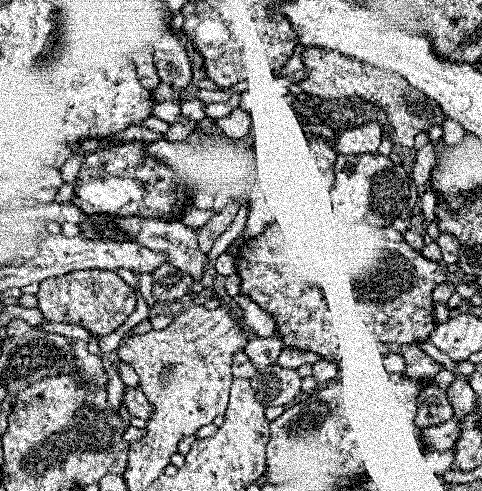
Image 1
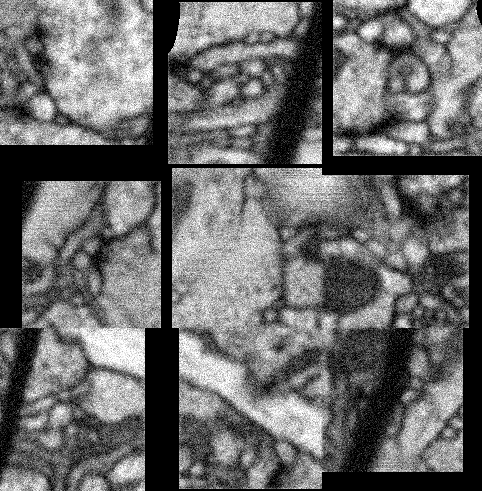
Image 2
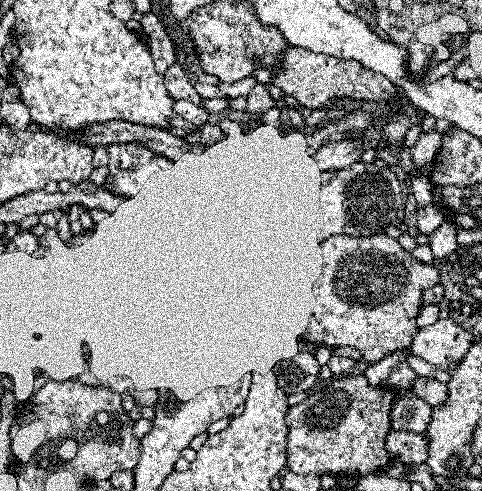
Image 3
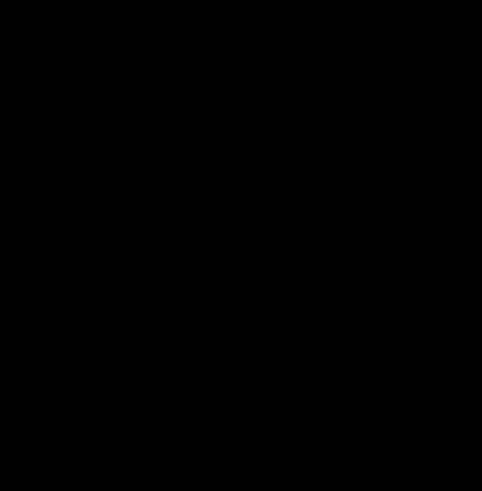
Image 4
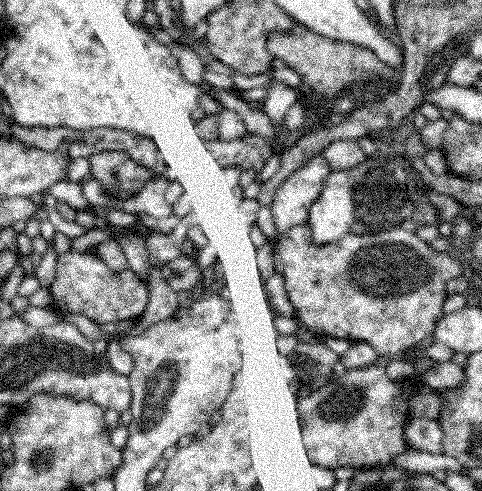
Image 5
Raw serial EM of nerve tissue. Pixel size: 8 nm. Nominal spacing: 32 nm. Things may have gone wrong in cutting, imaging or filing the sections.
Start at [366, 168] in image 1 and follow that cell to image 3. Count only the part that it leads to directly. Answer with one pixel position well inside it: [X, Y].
[359, 201]

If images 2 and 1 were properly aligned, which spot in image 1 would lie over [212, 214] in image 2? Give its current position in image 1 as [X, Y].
[200, 390]

